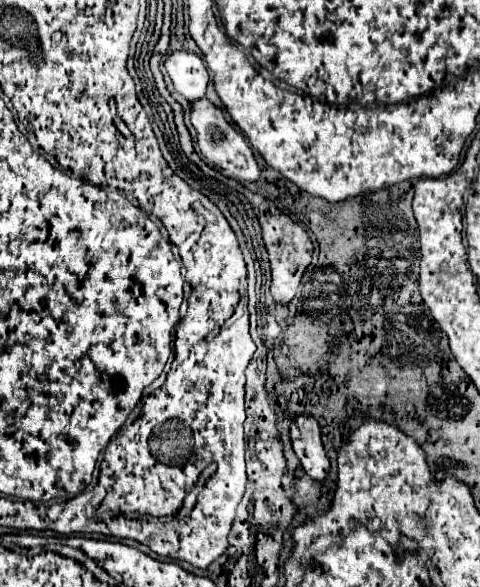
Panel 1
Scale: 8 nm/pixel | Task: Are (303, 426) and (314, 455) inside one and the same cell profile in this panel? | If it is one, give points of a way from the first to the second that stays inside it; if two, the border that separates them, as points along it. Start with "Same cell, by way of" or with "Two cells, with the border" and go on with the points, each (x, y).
Same cell, by way of (309, 441)

